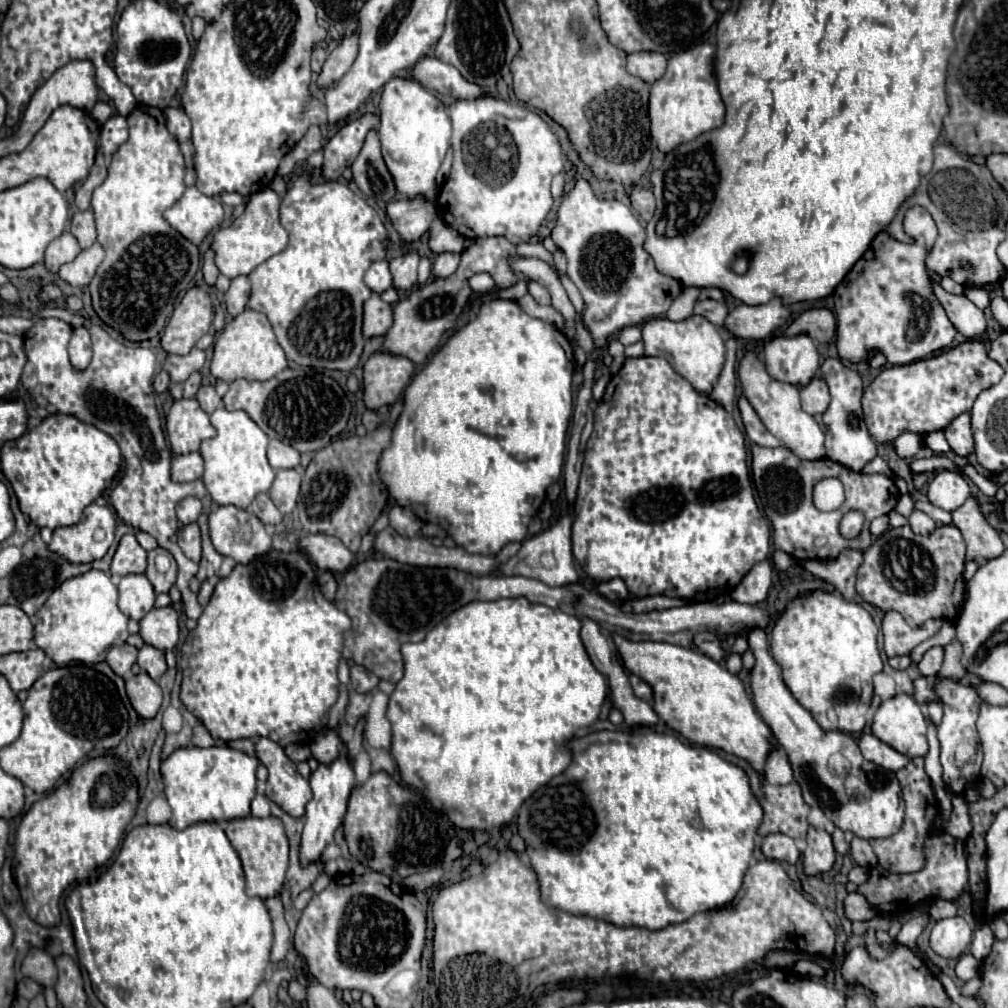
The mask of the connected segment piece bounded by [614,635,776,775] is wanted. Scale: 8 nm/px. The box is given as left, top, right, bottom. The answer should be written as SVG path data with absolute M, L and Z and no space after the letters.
M616 635L614 641L626 669L646 679L646 683L654 689L654 711L670 729L686 737L690 743L722 749L742 757L760 775L764 775L766 759L776 749L772 743L772 731L756 715L738 675L730 673L714 659L686 647L654 641L634 643L620 635Z

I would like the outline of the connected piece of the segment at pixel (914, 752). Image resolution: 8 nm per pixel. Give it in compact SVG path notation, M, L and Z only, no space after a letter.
M896 695L884 701L872 723L872 733L908 759L928 753L926 729L920 705L910 695Z

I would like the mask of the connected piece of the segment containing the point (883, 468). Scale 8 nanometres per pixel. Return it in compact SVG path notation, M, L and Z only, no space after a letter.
M874 457L872 461L868 461L866 465L864 465L864 469L862 469L862 473L882 473L882 475L888 475L888 477L892 477L892 471L890 471L890 467L886 465L886 461L882 459L882 457Z

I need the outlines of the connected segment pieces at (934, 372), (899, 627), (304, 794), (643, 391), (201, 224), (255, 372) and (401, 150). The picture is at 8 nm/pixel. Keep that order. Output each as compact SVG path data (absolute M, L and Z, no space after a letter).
M980 339L964 341L940 355L906 365L887 366L864 391L862 409L870 435L878 443L892 443L904 431L926 435L946 429L962 411L970 411L980 391L996 385L1004 369L988 359L986 343Z
M888 611L882 619L882 633L884 633L884 651L888 657L894 655L908 655L918 643L930 639L938 633L942 621L930 619L924 627L910 629L904 617L898 611Z
M266 737L256 741L256 757L270 773L266 781L266 797L280 805L288 815L302 817L304 805L312 799L312 791L308 779L296 771L296 763L288 759L278 743Z
M638 357L626 359L622 369L610 379L606 393L596 409L596 435L592 433L586 445L586 457L580 475L580 489L574 503L574 523L572 523L572 553L582 565L582 569L596 581L622 579L628 591L634 597L648 595L668 595L680 597L690 603L714 601L718 597L726 597L732 589L742 581L742 577L760 561L768 559L770 553L770 527L768 519L758 511L754 493L750 487L748 465L746 465L746 445L744 435L736 427L732 415L708 395L694 391L694 387L680 377L672 365L662 357Z
M188 187L182 199L164 211L164 217L188 241L200 245L212 229L220 227L224 211L216 197L208 197L196 187Z
M244 309L216 337L214 357L212 357L212 365L210 365L210 371L216 379L228 381L228 383L232 383L240 377L264 381L264 379L272 379L276 373L284 371L286 367L288 367L288 359L284 355L284 349L276 341L270 321L266 319L266 315L262 315L258 311Z
M392 77L382 87L380 97L380 143L384 161L394 175L398 193L408 197L426 195L426 199L436 199L436 173L444 161L450 147L450 117L444 103L426 91L412 77Z

